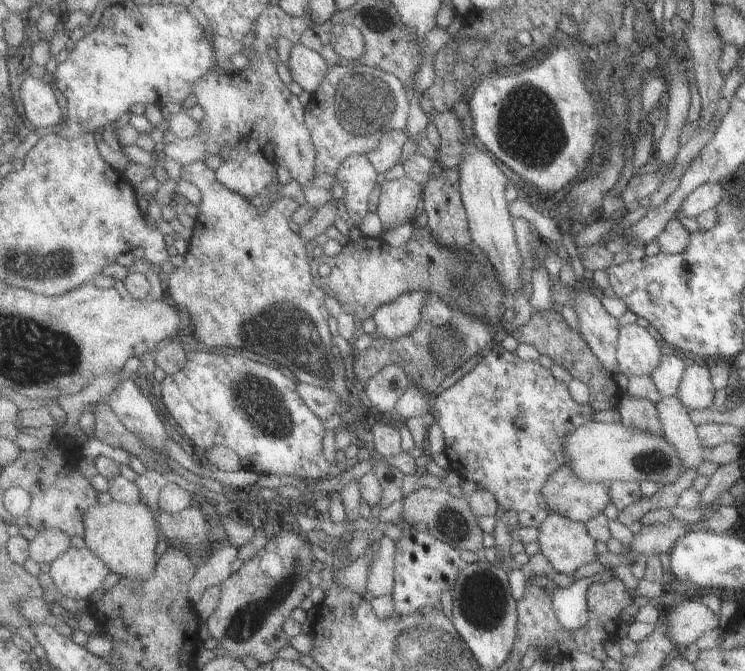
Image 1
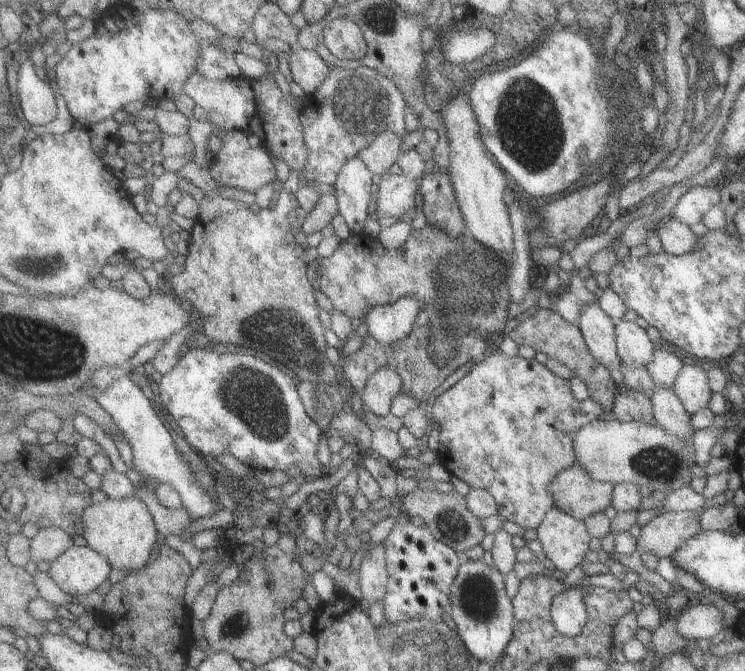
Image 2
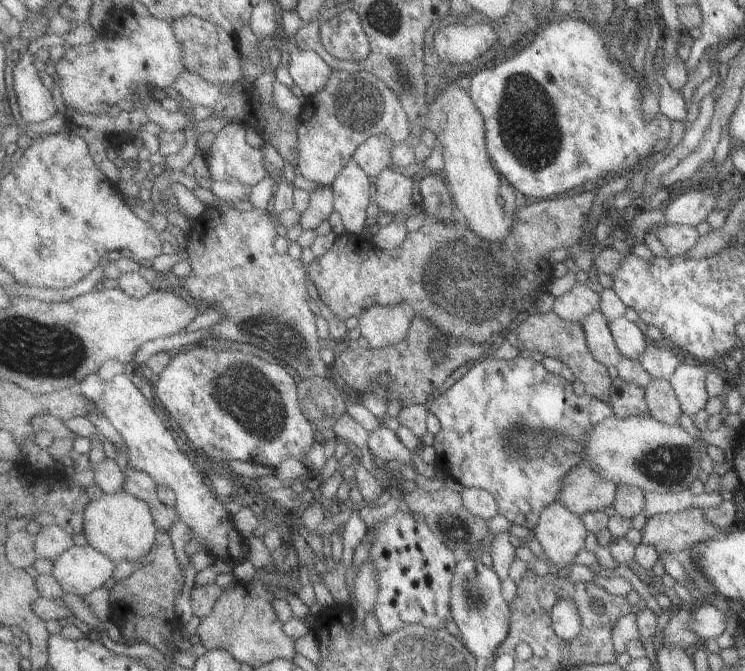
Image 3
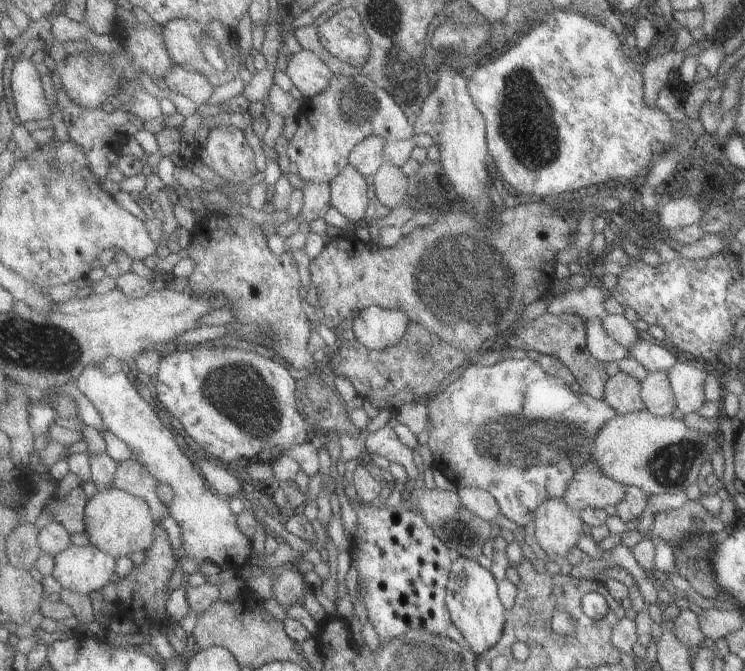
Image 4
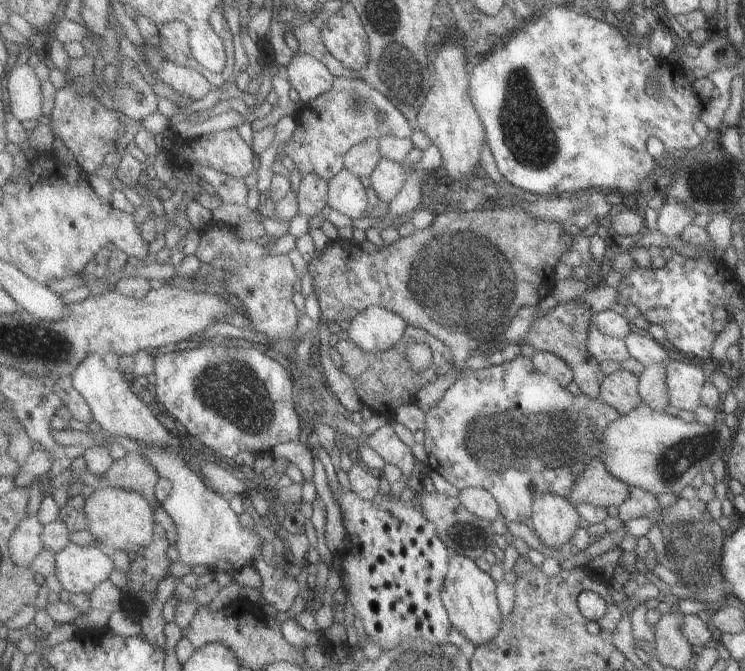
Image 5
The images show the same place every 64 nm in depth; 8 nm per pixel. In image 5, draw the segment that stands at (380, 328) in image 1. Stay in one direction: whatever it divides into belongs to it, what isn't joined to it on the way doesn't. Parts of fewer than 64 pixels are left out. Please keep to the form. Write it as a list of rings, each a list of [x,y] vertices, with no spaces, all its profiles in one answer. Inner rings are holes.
[[[371,306],[361,312],[353,322],[349,322],[349,340],[367,352],[379,354],[395,348],[409,330],[409,322],[381,306]]]

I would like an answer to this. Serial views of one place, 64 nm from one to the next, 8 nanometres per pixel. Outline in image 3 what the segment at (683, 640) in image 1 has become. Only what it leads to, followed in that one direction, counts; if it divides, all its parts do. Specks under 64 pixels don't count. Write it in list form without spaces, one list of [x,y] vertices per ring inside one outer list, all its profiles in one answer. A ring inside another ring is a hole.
[[[701,604],[697,610],[693,610],[693,620],[691,628],[699,634],[701,642],[719,638],[727,630],[727,614],[715,606]]]

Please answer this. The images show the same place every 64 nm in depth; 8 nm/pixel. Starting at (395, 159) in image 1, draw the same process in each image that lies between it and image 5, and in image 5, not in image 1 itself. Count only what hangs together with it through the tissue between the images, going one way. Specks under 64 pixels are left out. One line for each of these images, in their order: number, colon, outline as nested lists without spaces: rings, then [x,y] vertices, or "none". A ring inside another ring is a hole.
2: [[[385,132],[379,138],[375,138],[371,146],[363,148],[363,152],[359,152],[357,158],[361,158],[373,170],[373,174],[383,176],[393,164],[397,164],[403,142],[405,138],[399,138],[393,132]]]
3: [[[371,136],[353,156],[353,162],[363,166],[369,176],[379,176],[383,170],[391,166],[391,150],[393,140],[389,136]]]
4: [[[371,136],[359,144],[351,156],[349,156],[349,166],[355,166],[361,174],[365,176],[375,176],[379,168],[385,164],[385,138]]]
5: [[[371,138],[371,140],[365,140],[363,144],[355,146],[347,154],[347,158],[345,158],[345,170],[353,172],[359,178],[361,176],[371,176],[381,160],[383,160],[383,154],[379,150],[379,140]]]

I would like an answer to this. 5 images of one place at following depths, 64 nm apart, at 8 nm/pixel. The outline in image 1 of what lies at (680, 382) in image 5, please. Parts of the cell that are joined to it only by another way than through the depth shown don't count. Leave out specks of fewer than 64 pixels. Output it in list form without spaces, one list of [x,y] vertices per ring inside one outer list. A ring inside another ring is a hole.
[[[695,362],[685,370],[685,376],[679,388],[679,398],[689,408],[689,412],[707,410],[713,406],[715,390],[717,388],[713,386],[709,364]]]

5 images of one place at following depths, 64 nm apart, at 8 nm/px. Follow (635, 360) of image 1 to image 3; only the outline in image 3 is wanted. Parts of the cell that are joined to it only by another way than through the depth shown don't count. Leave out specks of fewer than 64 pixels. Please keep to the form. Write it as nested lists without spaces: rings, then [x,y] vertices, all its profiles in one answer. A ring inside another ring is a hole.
[[[617,318],[609,322],[611,332],[621,348],[621,352],[625,354],[625,358],[633,358],[637,360],[645,348],[649,346],[649,338],[639,330],[639,326],[635,322],[629,322],[627,318]]]

